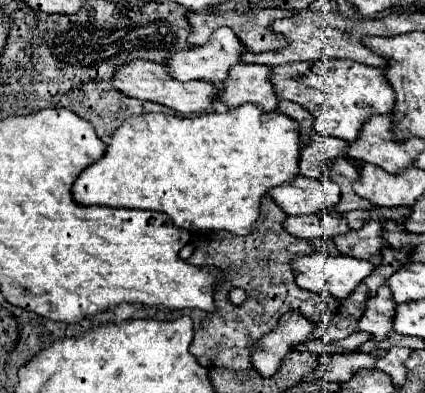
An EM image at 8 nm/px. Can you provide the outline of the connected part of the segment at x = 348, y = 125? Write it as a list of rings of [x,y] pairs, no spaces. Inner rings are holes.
[[[319,60],[319,62],[297,62],[271,68],[271,82],[281,100],[301,104],[315,116],[315,128],[321,134],[337,136],[345,142],[359,138],[365,120],[371,116],[393,116],[395,90],[385,80],[385,70],[369,68],[349,60]]]

